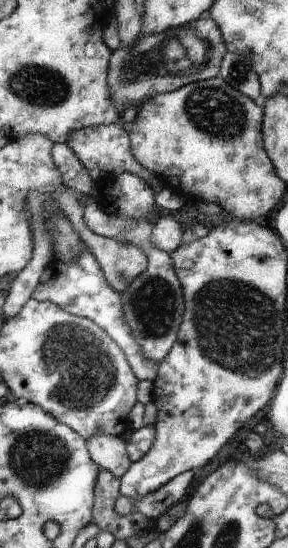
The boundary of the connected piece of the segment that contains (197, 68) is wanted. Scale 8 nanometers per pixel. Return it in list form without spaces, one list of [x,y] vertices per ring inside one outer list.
[[[211,17],[159,34],[141,34],[133,44],[112,51],[106,80],[110,98],[121,111],[130,104],[137,105],[146,100],[147,96],[170,93],[182,86],[215,78],[227,51],[219,27]]]

